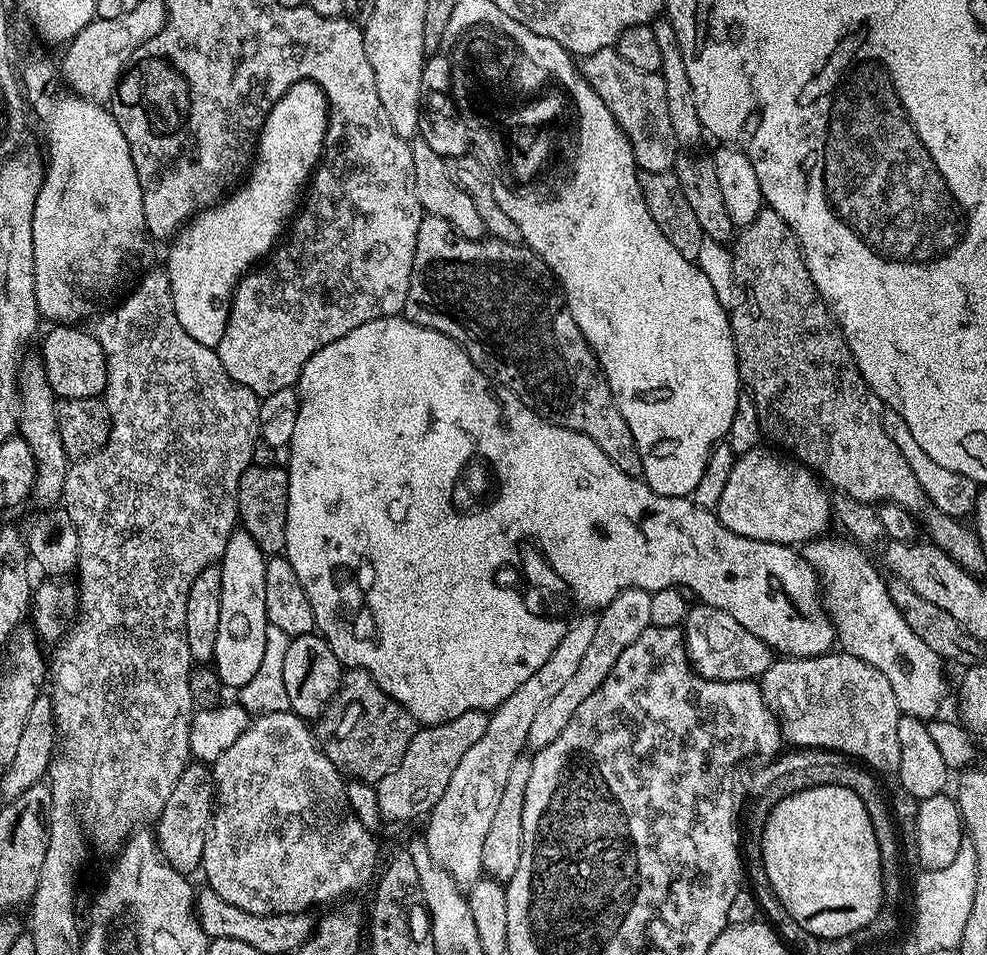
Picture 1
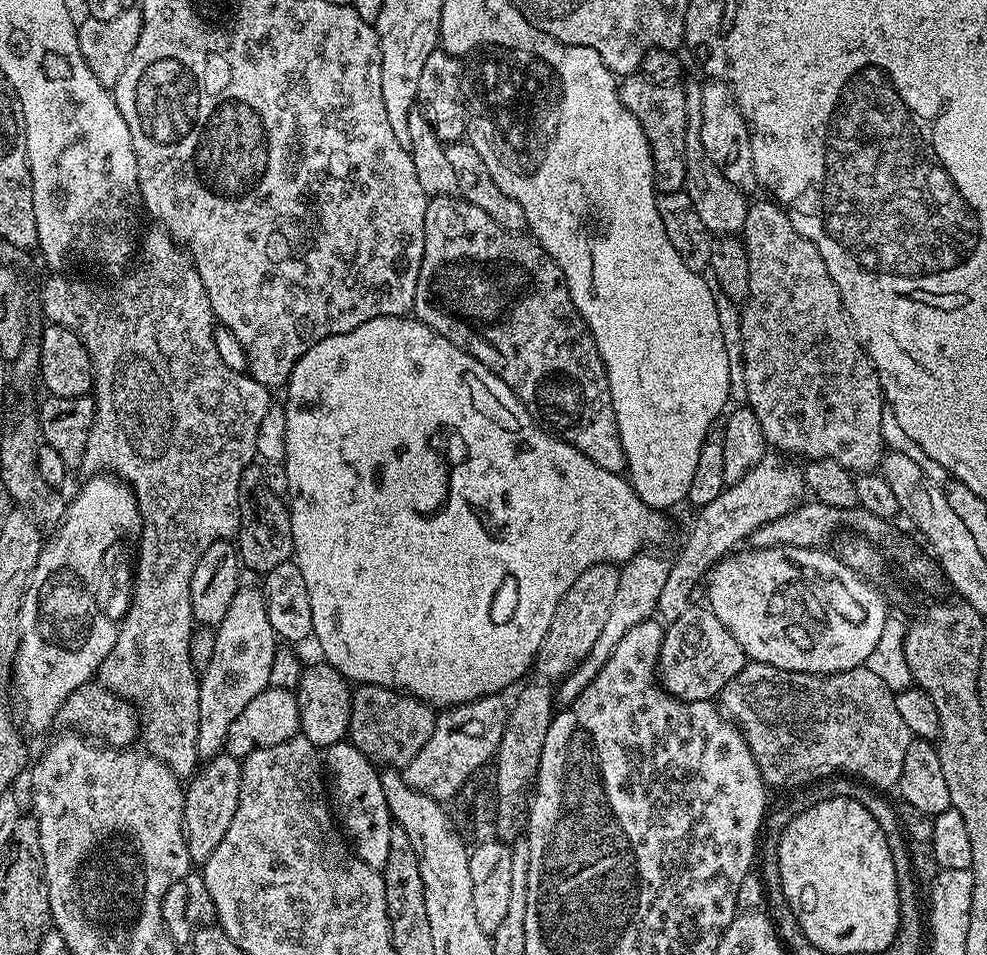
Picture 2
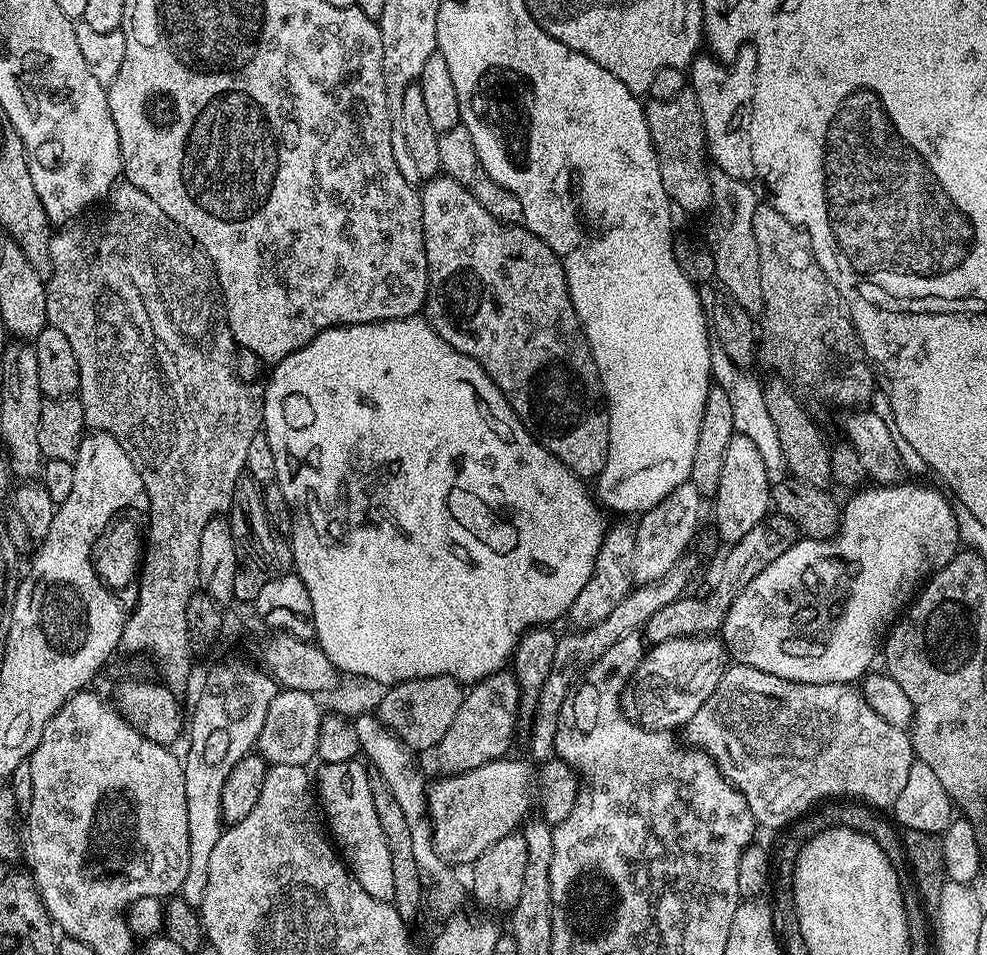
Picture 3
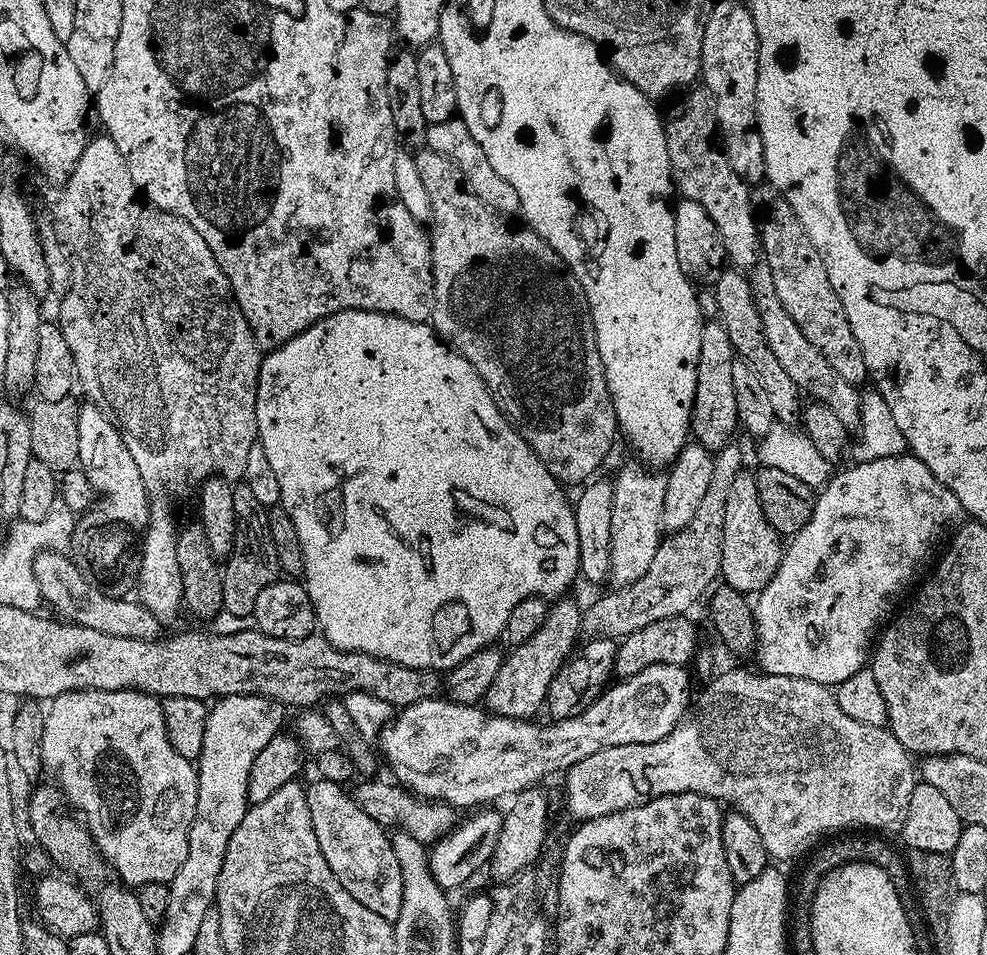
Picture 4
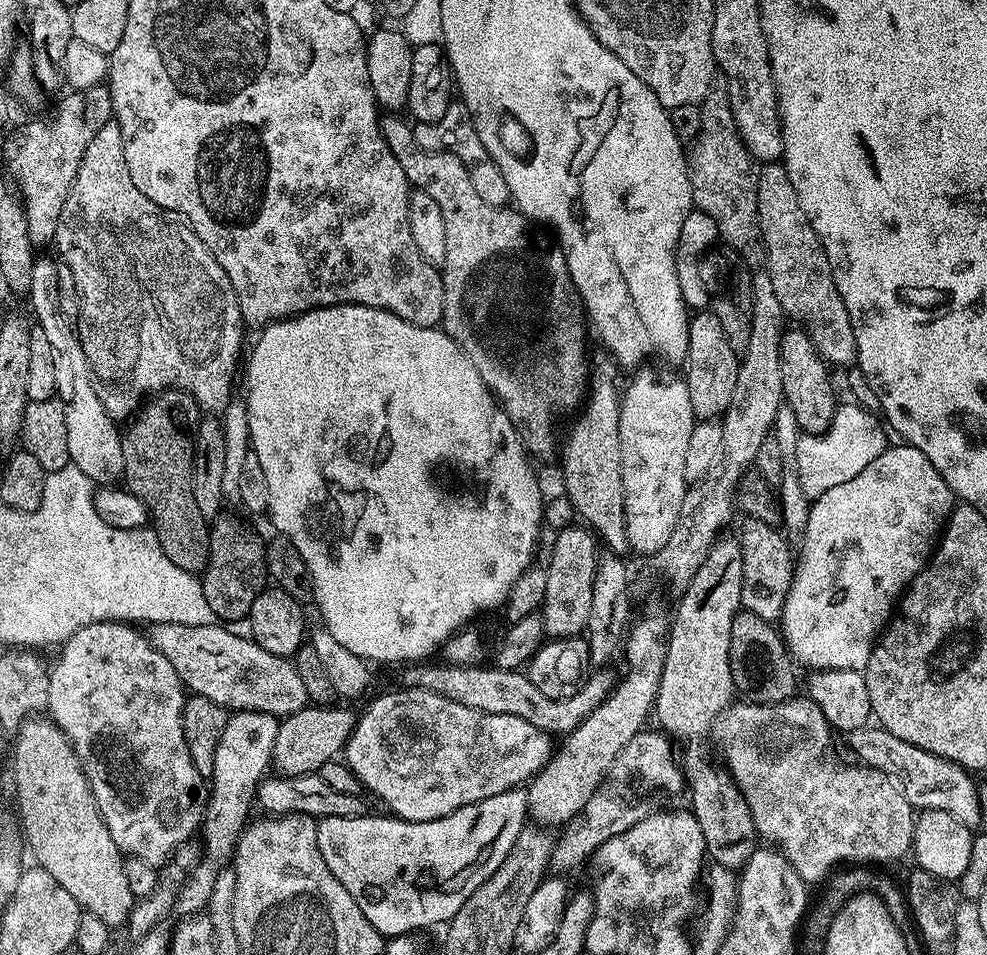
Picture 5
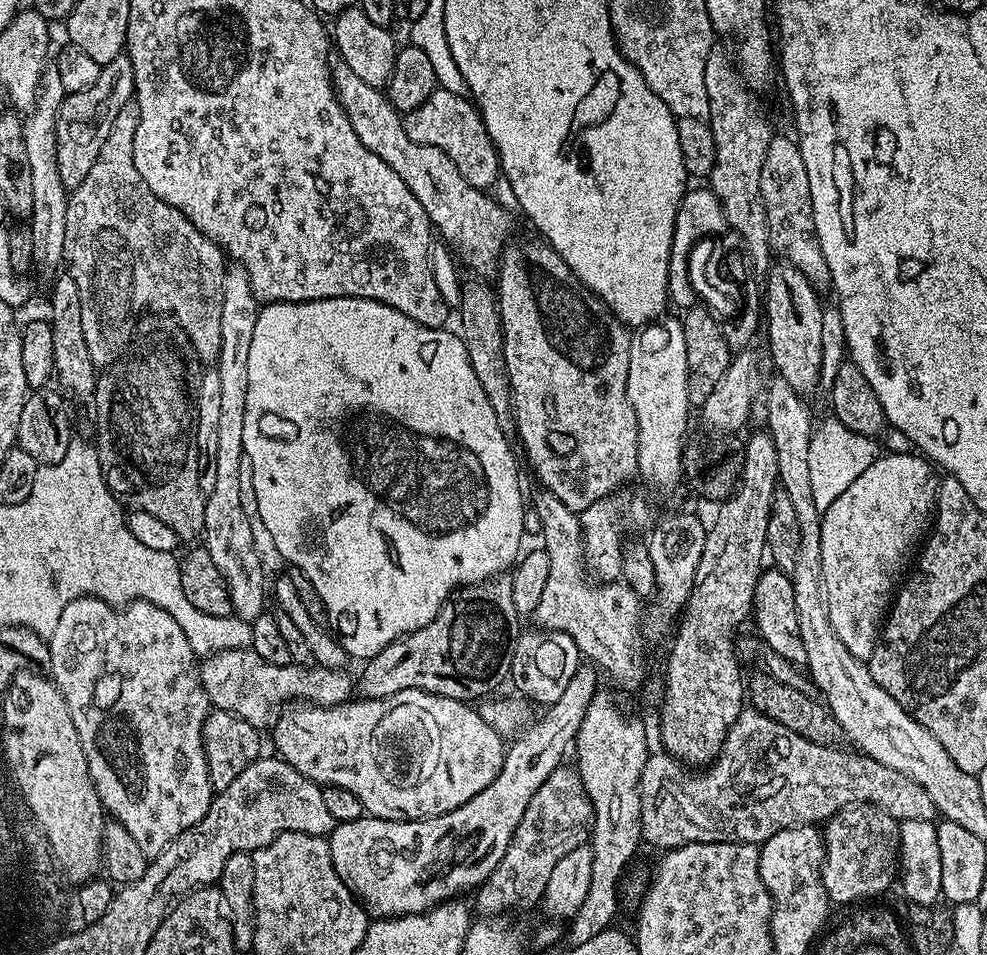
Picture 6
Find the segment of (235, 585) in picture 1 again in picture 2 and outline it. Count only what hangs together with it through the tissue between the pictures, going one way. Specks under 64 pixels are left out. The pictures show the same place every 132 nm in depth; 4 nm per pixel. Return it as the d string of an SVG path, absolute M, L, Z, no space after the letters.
M241 586L226 610L219 628L215 629L214 658L199 677L198 754L201 761L212 760L225 751L227 731L255 695L270 686L270 666L278 651L278 637L266 614L264 593L259 587Z

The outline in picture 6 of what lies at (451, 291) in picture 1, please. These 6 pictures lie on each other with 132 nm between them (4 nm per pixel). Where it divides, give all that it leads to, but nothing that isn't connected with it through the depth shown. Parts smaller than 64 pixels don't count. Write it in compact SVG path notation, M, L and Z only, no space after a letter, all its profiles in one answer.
M342 62L332 68L332 83L354 132L366 150L370 150L370 154L378 154L378 158L382 158L382 162L386 162L386 166L390 166L390 170L410 186L418 202L422 202L422 210L426 210L433 229L444 235L441 236L443 243L476 271L473 273L484 274L480 272L488 272L491 268L493 271L500 253L513 239L513 213L503 208L485 189L470 186L470 182L462 178L458 166L454 166L442 150L414 142L410 134L406 134L402 113L389 102L381 89L362 82L362 78Z

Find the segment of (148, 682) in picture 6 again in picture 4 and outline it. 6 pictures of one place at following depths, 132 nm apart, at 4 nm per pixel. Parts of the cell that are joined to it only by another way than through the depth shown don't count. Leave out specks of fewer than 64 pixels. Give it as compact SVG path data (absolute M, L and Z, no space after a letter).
M91 688L81 692L63 692L55 696L47 705L44 713L44 725L42 726L42 762L45 769L50 773L61 792L64 793L65 801L77 808L75 811L82 817L82 823L87 828L96 849L106 861L107 867L117 872L119 883L140 889L142 885L150 882L168 884L174 874L178 874L178 866L186 862L186 850L190 842L190 826L194 822L194 814L198 810L198 778L196 777L196 764L191 760L182 758L178 750L168 737L168 727L164 717L164 705L157 697L148 695L147 692L99 692Z

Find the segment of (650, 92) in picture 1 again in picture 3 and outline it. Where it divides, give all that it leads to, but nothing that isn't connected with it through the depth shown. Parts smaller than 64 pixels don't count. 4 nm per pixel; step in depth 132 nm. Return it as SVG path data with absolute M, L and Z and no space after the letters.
M685 90L674 98L649 99L644 104L646 122L650 126L650 138L658 158L658 170L662 174L662 186L669 201L684 212L700 212L712 202L712 178L708 145L704 143L704 119L702 106L691 90Z

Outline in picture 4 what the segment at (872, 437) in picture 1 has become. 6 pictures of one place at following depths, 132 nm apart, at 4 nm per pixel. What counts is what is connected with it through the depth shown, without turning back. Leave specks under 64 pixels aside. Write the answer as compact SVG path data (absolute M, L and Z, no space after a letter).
M767 182L761 183L752 192L752 203L756 214L756 226L760 229L762 260L765 265L768 263L768 272L772 275L771 291L775 292L782 306L786 306L786 314L790 314L790 318L798 322L802 334L810 338L810 346L820 351L832 363L834 370L838 370L838 374L846 378L846 382L857 386L863 385L863 380L869 379L866 358L858 346L858 338L854 338L854 330L850 330L846 310L842 310L842 302L838 294L834 294L834 286L830 286L830 277L826 275L826 266L822 258L814 242L810 242L810 234L806 234L802 222L798 222L798 214L794 214L794 206L790 206L783 194Z

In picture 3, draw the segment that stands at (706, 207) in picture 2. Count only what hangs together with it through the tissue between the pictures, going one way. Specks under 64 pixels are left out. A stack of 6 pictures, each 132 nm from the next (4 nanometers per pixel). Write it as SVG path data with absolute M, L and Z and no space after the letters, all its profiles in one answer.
M713 167L710 212L716 215L716 244L712 257L716 263L715 279L727 295L733 296L747 312L764 311L762 266L758 262L758 238L754 238L754 210L758 203L753 185L747 180L730 178L721 168Z

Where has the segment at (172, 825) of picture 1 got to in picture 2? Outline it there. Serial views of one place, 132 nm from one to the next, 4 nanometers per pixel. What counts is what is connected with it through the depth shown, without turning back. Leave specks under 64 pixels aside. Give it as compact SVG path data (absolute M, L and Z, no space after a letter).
M227 754L203 761L198 771L184 788L184 841L188 847L188 859L193 865L203 866L218 850L218 842L226 838L234 810L238 810L238 790L242 786L241 761Z

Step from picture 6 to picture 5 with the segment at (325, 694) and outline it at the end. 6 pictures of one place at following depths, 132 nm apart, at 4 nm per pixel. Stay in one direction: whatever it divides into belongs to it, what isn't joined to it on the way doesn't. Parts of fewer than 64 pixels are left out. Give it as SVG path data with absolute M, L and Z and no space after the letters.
M216 622L206 626L153 624L146 635L156 651L174 666L189 693L210 698L210 702L226 710L265 712L283 718L306 707L309 703L306 686L291 659L270 654L247 635L239 636L224 628L227 627Z

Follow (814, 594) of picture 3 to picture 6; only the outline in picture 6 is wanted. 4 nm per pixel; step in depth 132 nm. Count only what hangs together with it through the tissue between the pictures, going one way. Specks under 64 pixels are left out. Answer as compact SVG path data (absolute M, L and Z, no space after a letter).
M896 452L893 456L877 455L876 461L866 466L866 470L862 470L862 474L858 474L858 478L854 478L854 482L846 486L844 493L838 494L838 498L830 502L820 518L822 582L828 595L830 622L842 646L846 646L846 650L850 650L854 658L865 662L876 649L876 642L890 611L894 593L905 579L929 531L930 521L936 510L937 469L923 455L908 452Z

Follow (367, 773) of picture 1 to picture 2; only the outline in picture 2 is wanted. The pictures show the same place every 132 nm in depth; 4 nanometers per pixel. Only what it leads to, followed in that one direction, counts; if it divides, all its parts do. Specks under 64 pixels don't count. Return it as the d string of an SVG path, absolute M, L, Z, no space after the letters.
M362 684L352 693L347 739L358 746L358 750L362 750L372 764L402 770L414 762L418 750L422 750L430 734L434 734L436 718L433 705L424 703L416 696L377 684Z

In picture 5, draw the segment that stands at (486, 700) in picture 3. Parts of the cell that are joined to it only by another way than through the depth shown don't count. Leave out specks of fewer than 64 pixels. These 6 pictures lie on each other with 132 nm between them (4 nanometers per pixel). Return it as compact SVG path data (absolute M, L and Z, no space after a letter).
M572 524L556 536L556 553L546 564L546 598L542 605L544 631L549 637L576 638L587 629L590 598L594 598L594 561L597 559L597 537L591 527Z

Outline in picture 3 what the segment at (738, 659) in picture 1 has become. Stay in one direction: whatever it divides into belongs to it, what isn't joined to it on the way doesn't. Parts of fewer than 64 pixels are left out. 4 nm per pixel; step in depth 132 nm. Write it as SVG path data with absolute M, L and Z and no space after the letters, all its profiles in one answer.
M715 635L670 638L647 649L630 682L620 697L624 716L641 724L649 732L672 732L683 729L698 714L702 702L714 694L730 657L723 639Z

